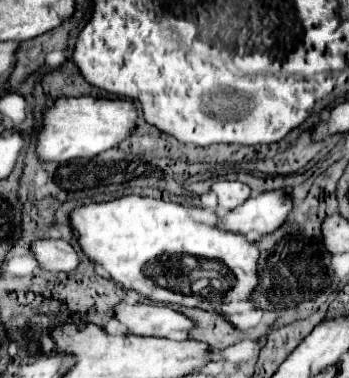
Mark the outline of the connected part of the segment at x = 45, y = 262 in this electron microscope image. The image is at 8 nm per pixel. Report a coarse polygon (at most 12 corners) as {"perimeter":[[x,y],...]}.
{"perimeter":[[65,240],[31,244],[41,268],[73,272],[75,248]]}

